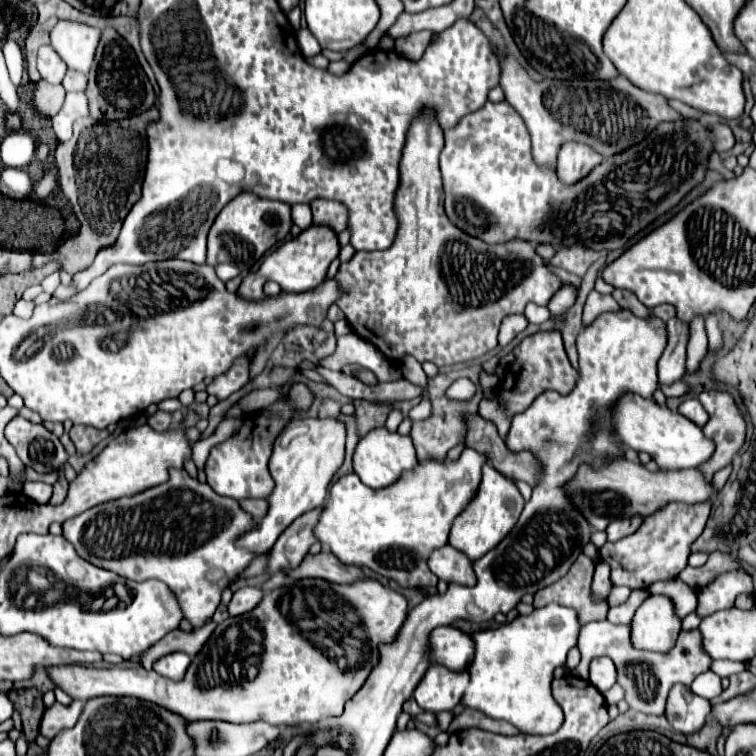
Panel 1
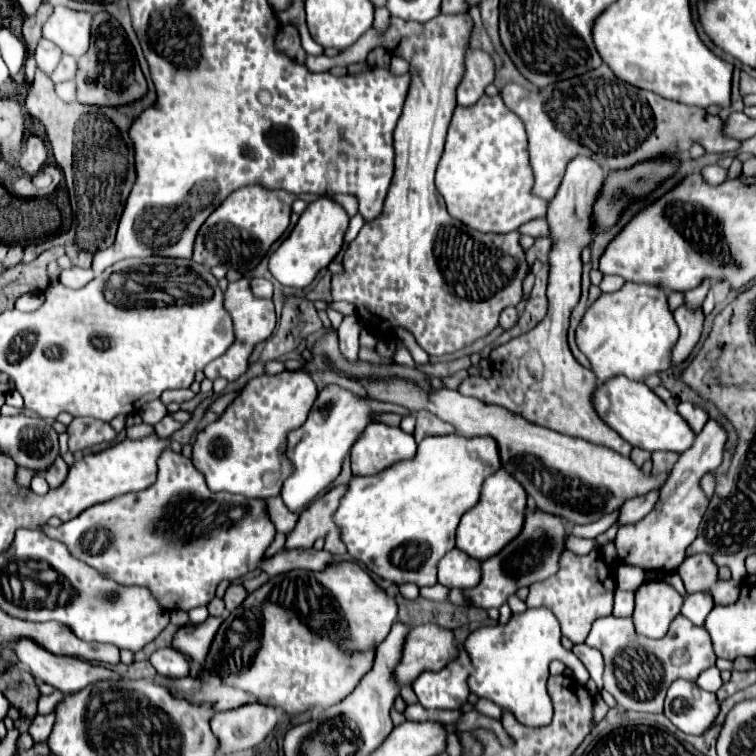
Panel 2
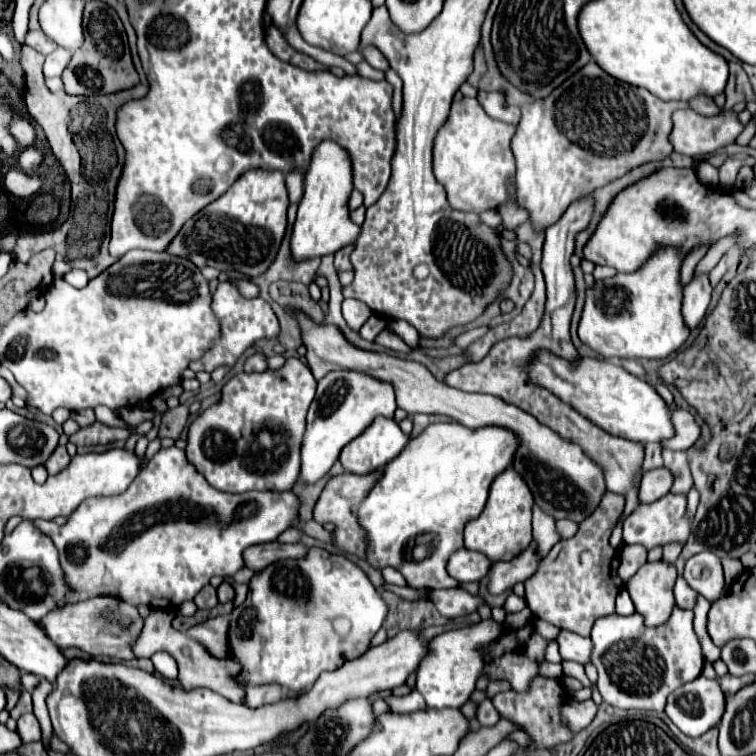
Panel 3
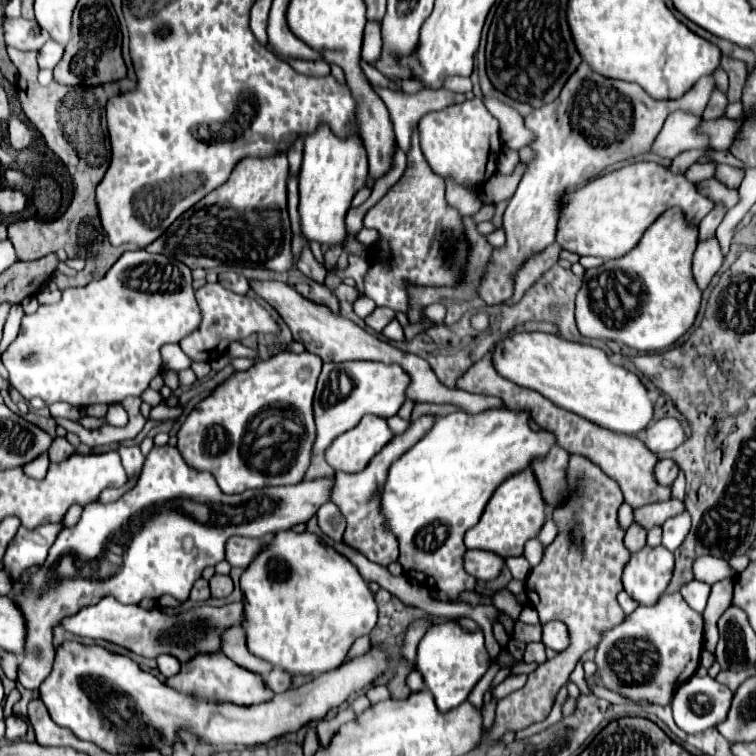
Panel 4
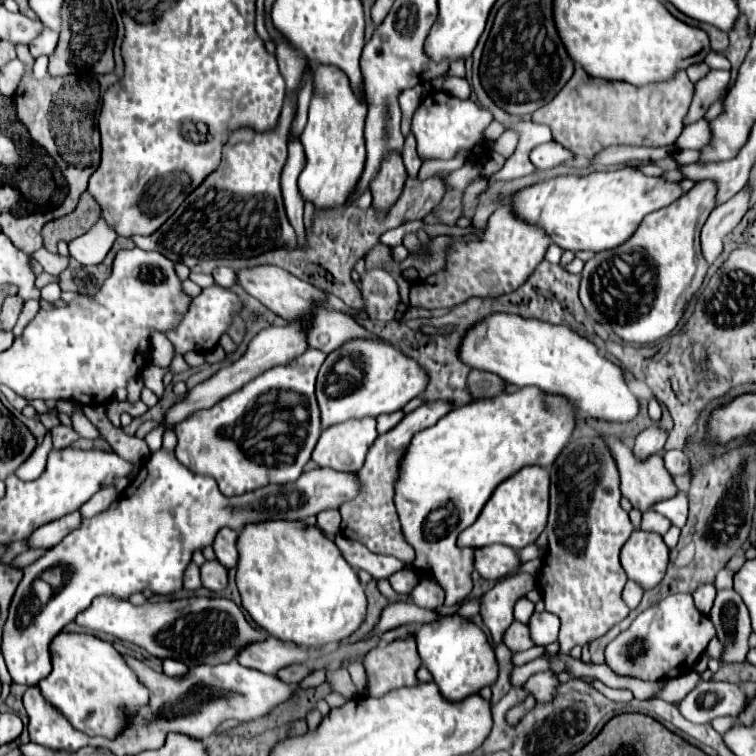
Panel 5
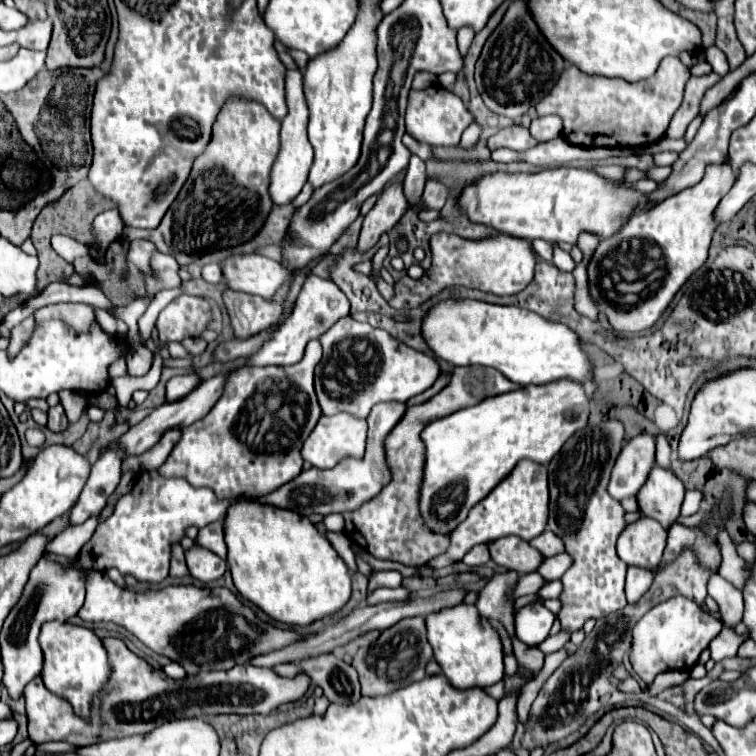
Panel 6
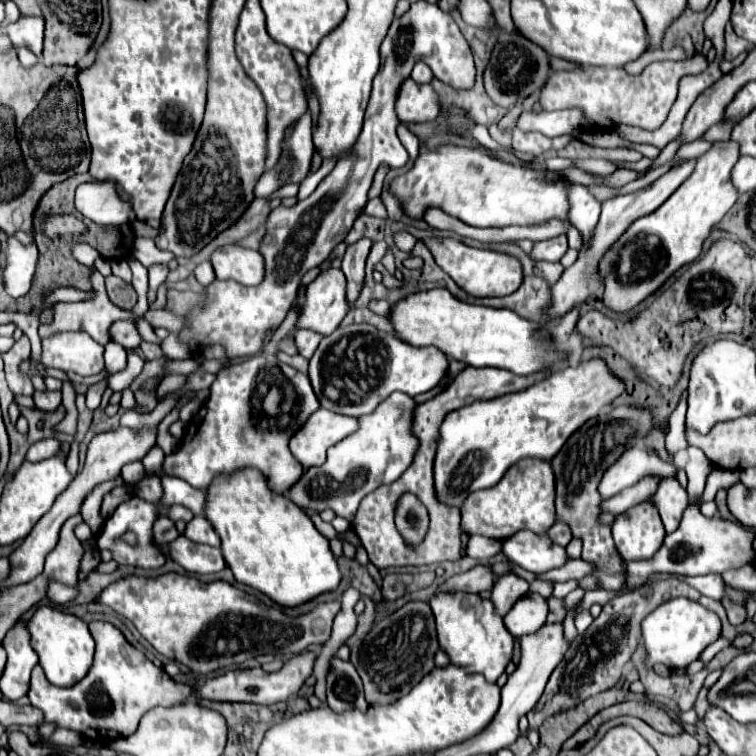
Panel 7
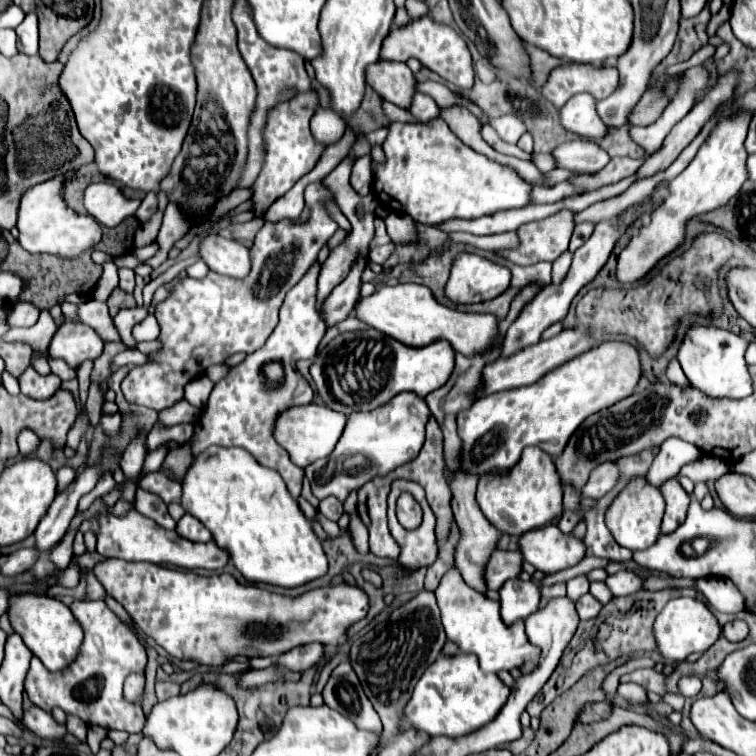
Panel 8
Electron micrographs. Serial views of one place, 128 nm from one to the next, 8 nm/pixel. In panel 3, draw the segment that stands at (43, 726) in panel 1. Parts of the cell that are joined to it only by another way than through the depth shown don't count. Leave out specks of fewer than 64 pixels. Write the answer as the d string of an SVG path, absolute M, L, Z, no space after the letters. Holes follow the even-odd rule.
M22 714L16 724L18 724L16 732L22 738L22 742L34 742L34 740L42 738L40 724L38 724L38 720L36 720L34 714Z

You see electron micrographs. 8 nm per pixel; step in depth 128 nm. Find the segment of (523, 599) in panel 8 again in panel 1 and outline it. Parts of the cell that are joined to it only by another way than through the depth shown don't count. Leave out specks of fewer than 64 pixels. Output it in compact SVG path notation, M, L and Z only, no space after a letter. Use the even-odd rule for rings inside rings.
M594 658L590 662L590 682L600 690L608 690L616 682L616 666L608 658Z

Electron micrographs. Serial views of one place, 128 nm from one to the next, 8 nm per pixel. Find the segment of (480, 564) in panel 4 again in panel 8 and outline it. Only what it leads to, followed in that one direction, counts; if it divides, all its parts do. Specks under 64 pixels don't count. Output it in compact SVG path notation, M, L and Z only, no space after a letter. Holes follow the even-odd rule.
M554 524L526 532L520 538L520 550L526 562L548 574L576 566L586 556L584 540L576 538L574 534L560 532L560 528Z

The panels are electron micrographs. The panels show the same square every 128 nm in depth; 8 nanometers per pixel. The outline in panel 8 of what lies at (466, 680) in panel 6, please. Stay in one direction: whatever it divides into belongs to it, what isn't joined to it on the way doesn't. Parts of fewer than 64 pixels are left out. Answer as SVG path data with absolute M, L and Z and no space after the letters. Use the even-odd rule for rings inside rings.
M450 568L436 588L438 606L442 612L442 624L446 630L448 640L460 646L460 652L472 652L480 660L480 668L484 672L500 672L520 668L524 662L534 662L540 656L540 648L528 642L524 632L524 622L516 620L516 624L506 626L500 620L500 604L486 598L480 592L474 592L464 578L460 576L458 568Z

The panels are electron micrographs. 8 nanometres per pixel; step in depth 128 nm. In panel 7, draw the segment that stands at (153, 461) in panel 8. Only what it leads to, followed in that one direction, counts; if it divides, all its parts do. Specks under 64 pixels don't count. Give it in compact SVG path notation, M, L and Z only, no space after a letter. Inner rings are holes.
M114 478L114 480L110 480L110 482L104 482L104 484L98 484L88 496L86 496L86 500L84 500L84 504L82 504L82 518L84 518L84 522L92 528L92 534L96 536L96 532L100 534L100 528L104 526L104 520L102 520L102 516L100 516L100 502L102 502L102 496L106 494L106 492L110 492L114 486L122 486L124 482L122 482L122 478Z

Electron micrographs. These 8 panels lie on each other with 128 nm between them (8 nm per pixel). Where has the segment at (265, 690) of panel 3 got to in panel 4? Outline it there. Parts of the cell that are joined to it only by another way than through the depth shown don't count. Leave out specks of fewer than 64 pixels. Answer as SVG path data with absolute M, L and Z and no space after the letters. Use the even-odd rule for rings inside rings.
M274 668L264 680L266 680L266 684L268 684L276 694L286 692L286 690L292 688L292 676L288 676L288 672L284 672L284 670L280 670L280 668Z

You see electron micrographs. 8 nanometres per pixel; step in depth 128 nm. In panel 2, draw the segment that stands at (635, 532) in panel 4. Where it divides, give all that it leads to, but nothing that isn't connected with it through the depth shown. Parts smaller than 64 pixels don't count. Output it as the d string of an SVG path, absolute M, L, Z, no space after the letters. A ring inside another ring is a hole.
M620 564L616 568L616 588L618 590L636 590L646 580L646 574L640 566Z

